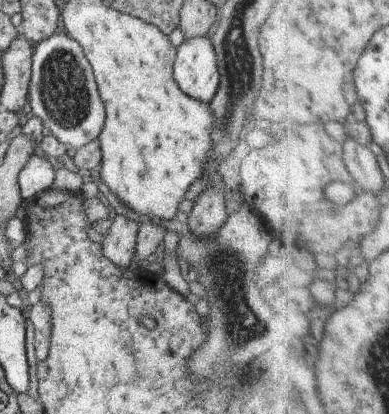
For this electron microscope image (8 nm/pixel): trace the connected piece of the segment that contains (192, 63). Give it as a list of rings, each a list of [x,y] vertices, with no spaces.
[[[209,36],[183,41],[176,49],[172,75],[181,92],[208,105],[216,93],[219,73]]]

